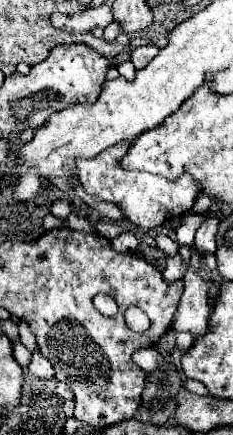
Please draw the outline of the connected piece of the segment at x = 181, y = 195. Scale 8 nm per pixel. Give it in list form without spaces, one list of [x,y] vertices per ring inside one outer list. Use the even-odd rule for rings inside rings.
[[[122,141],[110,149],[104,149],[94,159],[78,161],[78,175],[84,191],[88,195],[94,195],[102,201],[114,203],[122,209],[122,213],[140,229],[154,229],[164,225],[168,219],[174,219],[178,215],[184,215],[194,199],[198,197],[198,185],[194,185],[192,177],[182,175],[176,183],[170,183],[168,179],[144,173],[144,171],[124,171],[118,161],[126,155],[130,147],[130,141]]]

